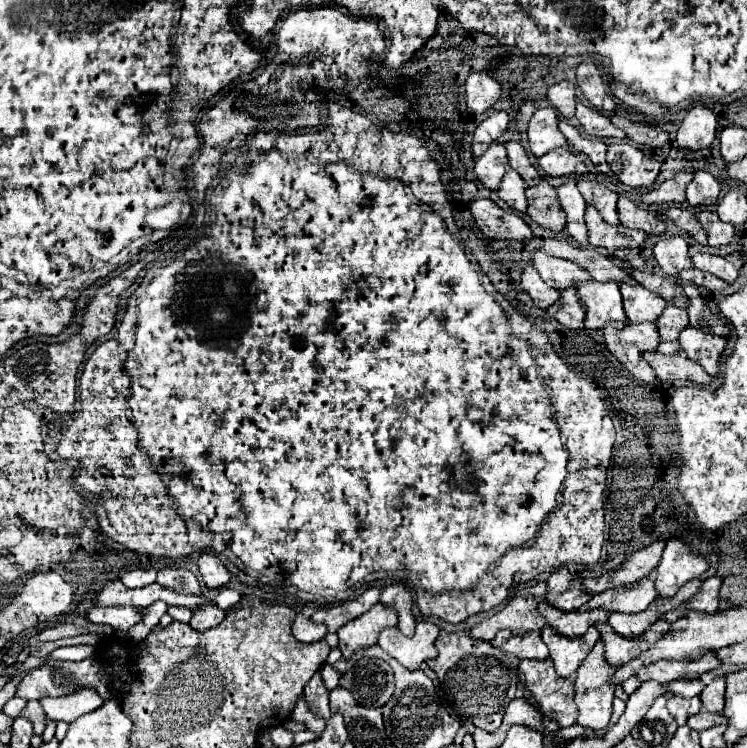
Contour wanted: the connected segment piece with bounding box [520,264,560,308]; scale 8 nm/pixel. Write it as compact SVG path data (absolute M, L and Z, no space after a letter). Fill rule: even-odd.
M526 264L524 272L522 272L522 290L526 290L530 294L530 298L534 300L534 304L538 308L548 308L552 306L558 298L560 298L560 292L558 290L552 290L538 274L538 270L532 266L532 264Z

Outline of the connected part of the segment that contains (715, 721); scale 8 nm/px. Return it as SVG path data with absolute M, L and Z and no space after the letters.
M698 712L694 716L688 718L688 726L696 732L702 732L702 730L708 730L712 726L718 726L718 724L728 724L726 716L724 714L710 714L710 712Z

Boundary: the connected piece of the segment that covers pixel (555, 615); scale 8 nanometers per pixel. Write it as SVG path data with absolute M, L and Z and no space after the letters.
M546 602L538 604L538 612L540 612L540 616L546 618L546 626L550 626L554 632L558 632L560 636L566 636L566 638L578 638L586 632L586 628L590 628L598 622L606 622L610 616L608 612L604 612L600 608L584 610L584 612L560 612Z

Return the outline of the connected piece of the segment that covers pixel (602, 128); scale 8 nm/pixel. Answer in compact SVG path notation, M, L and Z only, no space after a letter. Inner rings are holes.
M582 102L576 104L576 118L578 122L582 124L582 128L590 134L590 136L598 136L598 138L604 138L604 136L614 136L614 138L624 138L626 134L616 128L608 116L604 116L602 112L590 108L590 106L584 106Z

